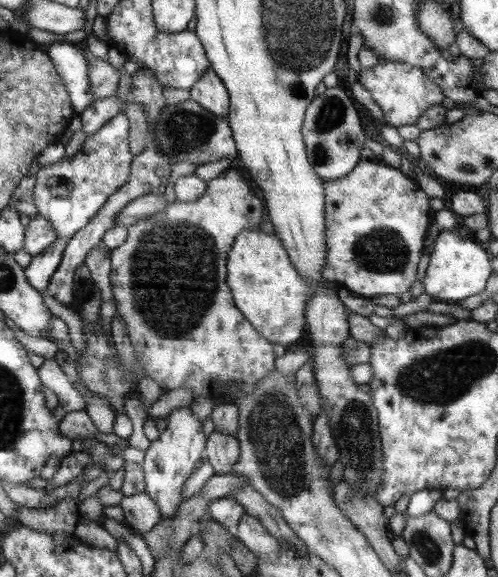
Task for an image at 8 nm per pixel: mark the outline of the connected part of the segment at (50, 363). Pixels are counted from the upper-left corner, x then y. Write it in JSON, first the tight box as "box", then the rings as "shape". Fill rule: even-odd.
{"box":[36,358,85,422],"shape":[[[54,358],[45,359],[36,370],[44,389],[50,389],[57,398],[57,407],[53,410],[58,422],[64,413],[85,409],[83,397],[58,367]]]}

